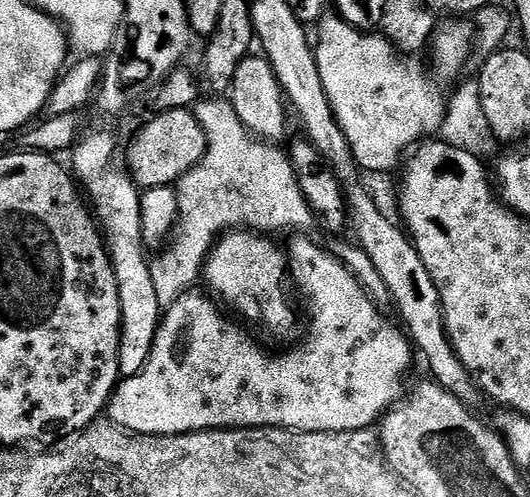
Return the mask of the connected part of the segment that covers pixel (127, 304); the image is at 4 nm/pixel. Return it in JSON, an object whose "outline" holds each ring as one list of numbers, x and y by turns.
{"outline":[[96,135,93,139,81,138,75,144,71,155,71,170,82,184,94,208,95,218,104,237,104,246,107,247,108,256,112,262,114,277,118,281,120,374,124,377,136,375,150,357,152,342,162,318,162,305,158,301,158,293,154,293,150,259,144,256,146,246,143,241,142,209,140,208,142,191,132,182,132,177,127,170,116,171,115,165,112,164,116,159,116,143,110,136]]}

